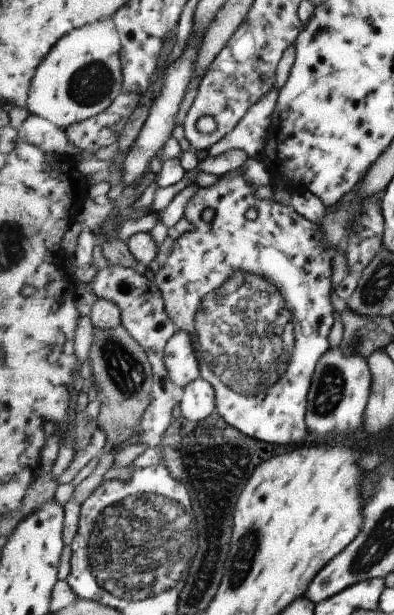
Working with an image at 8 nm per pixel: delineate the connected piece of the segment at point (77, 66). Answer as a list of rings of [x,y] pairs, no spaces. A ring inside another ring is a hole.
[[[114,17],[84,24],[64,36],[37,68],[29,90],[28,110],[61,129],[98,116],[123,92],[121,40]]]

